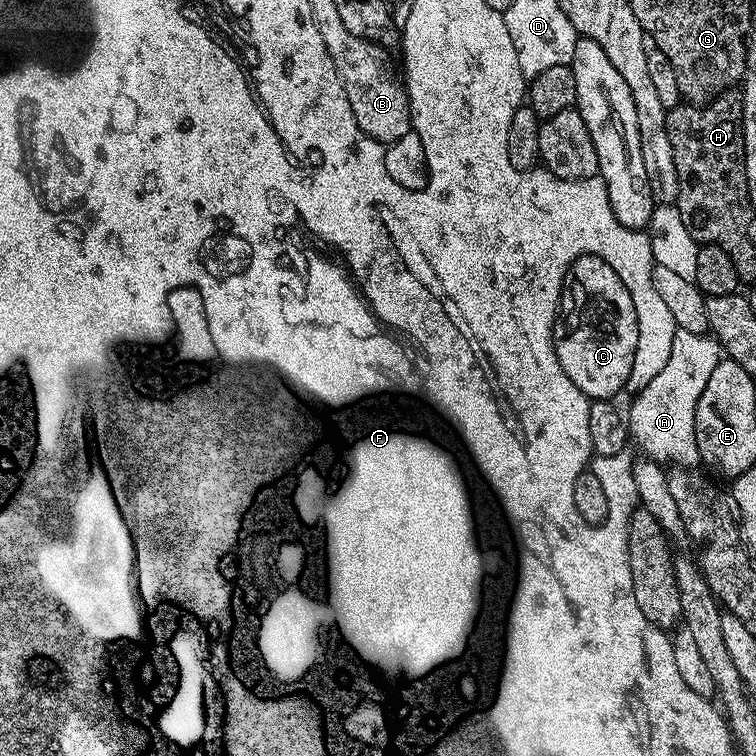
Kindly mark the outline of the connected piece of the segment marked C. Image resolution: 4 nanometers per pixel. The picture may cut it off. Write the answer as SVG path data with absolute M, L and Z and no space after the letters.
M579 256L568 268L568 276L564 279L560 312L562 327L556 340L556 353L570 382L574 382L589 401L606 400L615 397L615 392L625 391L630 366L634 366L634 350L638 350L638 318L634 314L634 302L630 302L630 290L618 274L601 257Z

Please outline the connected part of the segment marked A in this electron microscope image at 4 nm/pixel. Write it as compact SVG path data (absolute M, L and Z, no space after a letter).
M690 330L676 331L666 366L635 393L636 401L626 412L631 439L644 447L645 457L681 468L695 468L701 463L694 414L698 410L698 398L702 398L702 390L706 390L706 381L721 359L722 349L715 336Z

